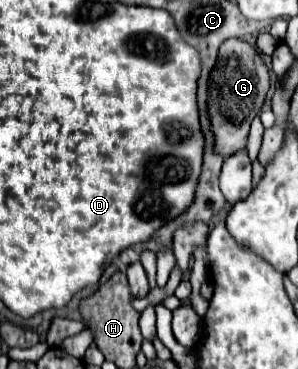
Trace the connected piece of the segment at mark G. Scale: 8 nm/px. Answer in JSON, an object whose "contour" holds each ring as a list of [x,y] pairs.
{"contour":[[[227,39],[217,55],[217,63],[209,75],[209,121],[215,137],[215,153],[221,157],[245,151],[251,121],[259,115],[271,79],[259,51],[241,39]]]}

